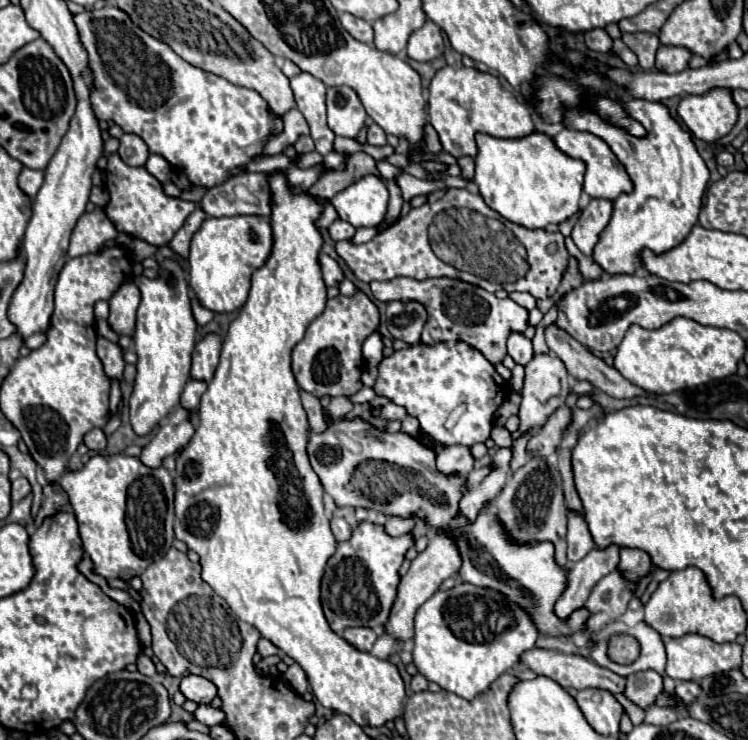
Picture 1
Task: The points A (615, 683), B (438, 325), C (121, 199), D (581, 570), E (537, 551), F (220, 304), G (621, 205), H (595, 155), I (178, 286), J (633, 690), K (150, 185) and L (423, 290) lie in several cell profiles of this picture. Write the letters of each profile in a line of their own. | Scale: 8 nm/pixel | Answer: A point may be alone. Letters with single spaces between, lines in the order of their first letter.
A
B L
C K
D
E
F
G
H
I
J

